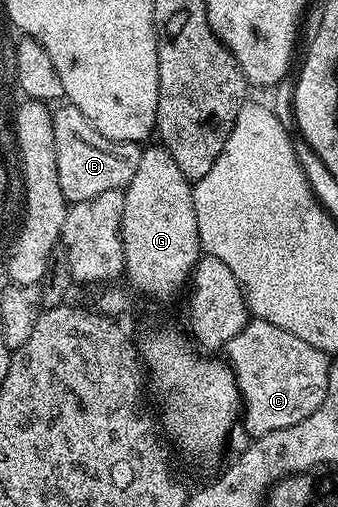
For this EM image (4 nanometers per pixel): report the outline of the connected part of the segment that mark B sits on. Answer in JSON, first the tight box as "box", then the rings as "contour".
{"box":[52,104,143,203],"contour":[[[62,104],[57,109],[52,113],[56,176],[60,180],[60,192],[64,192],[67,203],[92,200],[92,196],[100,196],[100,192],[125,191],[132,176],[136,176],[143,147],[128,140],[108,140],[108,136],[96,132],[88,119],[82,117],[80,108]]]}

